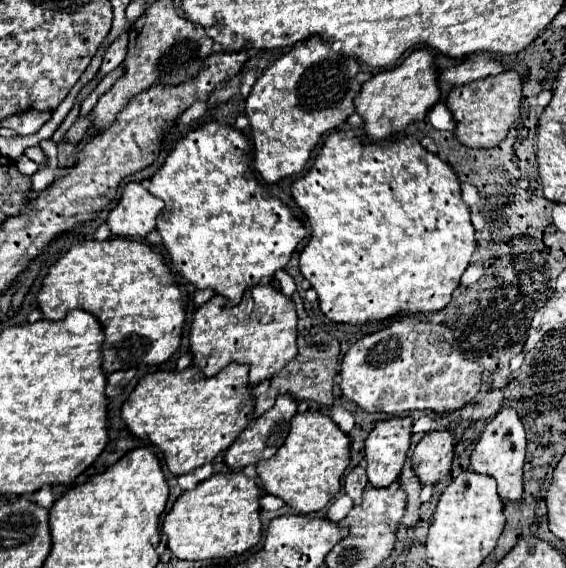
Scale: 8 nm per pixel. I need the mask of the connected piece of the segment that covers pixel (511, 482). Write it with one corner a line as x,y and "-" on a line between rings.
512,408
500,410
480,434
474,452
470,456
470,466
478,474
488,474
498,484
498,494
502,500
520,500
522,498
522,466
526,456
526,434
522,422

